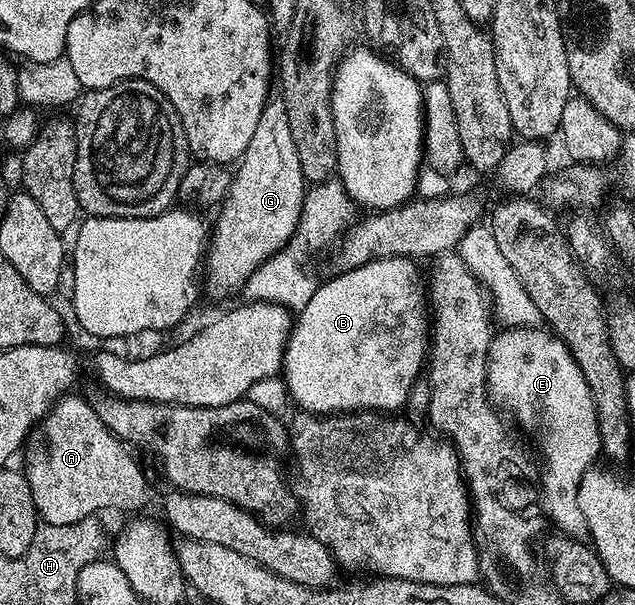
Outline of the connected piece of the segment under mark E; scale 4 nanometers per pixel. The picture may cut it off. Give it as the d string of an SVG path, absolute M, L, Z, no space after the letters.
M509 327L506 328L503 333L499 332L492 338L491 347L487 350L487 363L485 366L485 376L487 378L487 391L490 400L494 402L500 410L509 412L515 416L515 421L528 433L529 436L535 437L535 445L539 448L539 453L543 456L543 465L541 461L541 481L543 477L543 493L547 496L547 505L551 508L551 517L555 520L555 525L559 529L564 529L564 534L575 535L578 529L584 528L585 522L579 505L575 501L577 499L577 491L579 490L579 484L581 479L587 473L587 470L592 468L596 464L595 460L600 460L601 457L601 446L599 443L599 420L597 419L597 411L595 410L595 404L593 403L593 395L589 391L589 383L585 383L585 375L581 371L579 364L573 359L573 355L567 349L567 344L556 337L554 333L548 331L543 327L536 327L534 329L525 329L522 327Z

